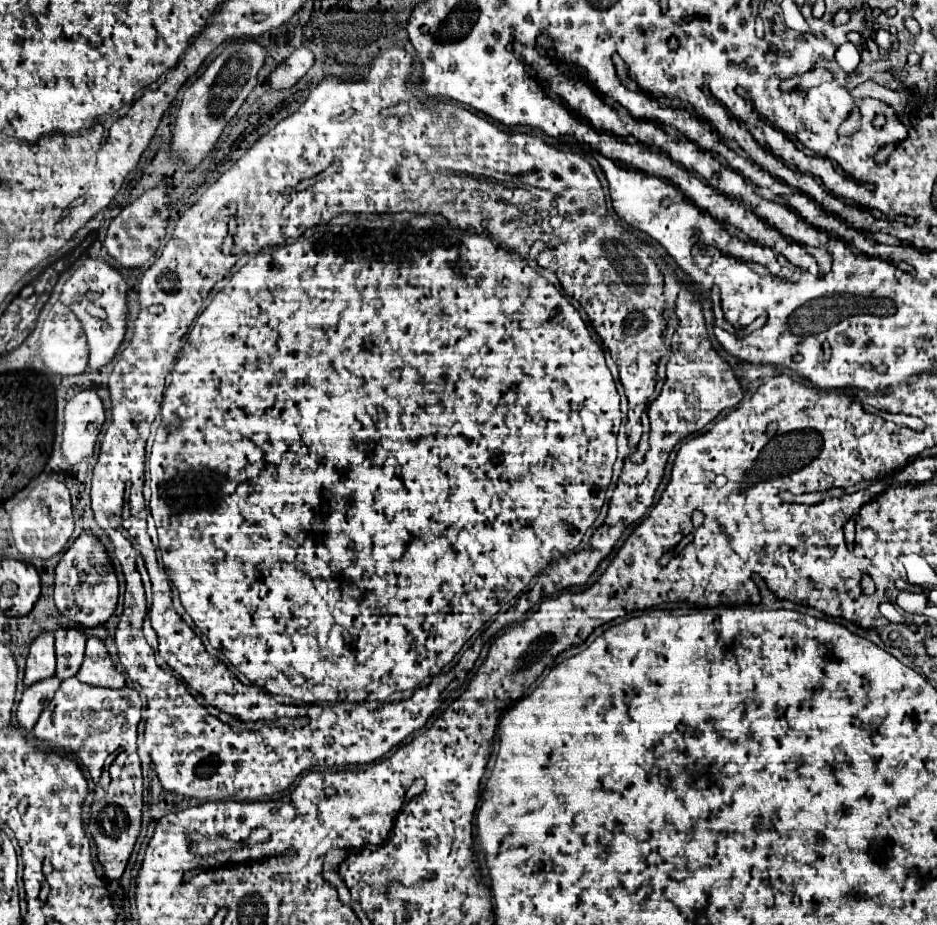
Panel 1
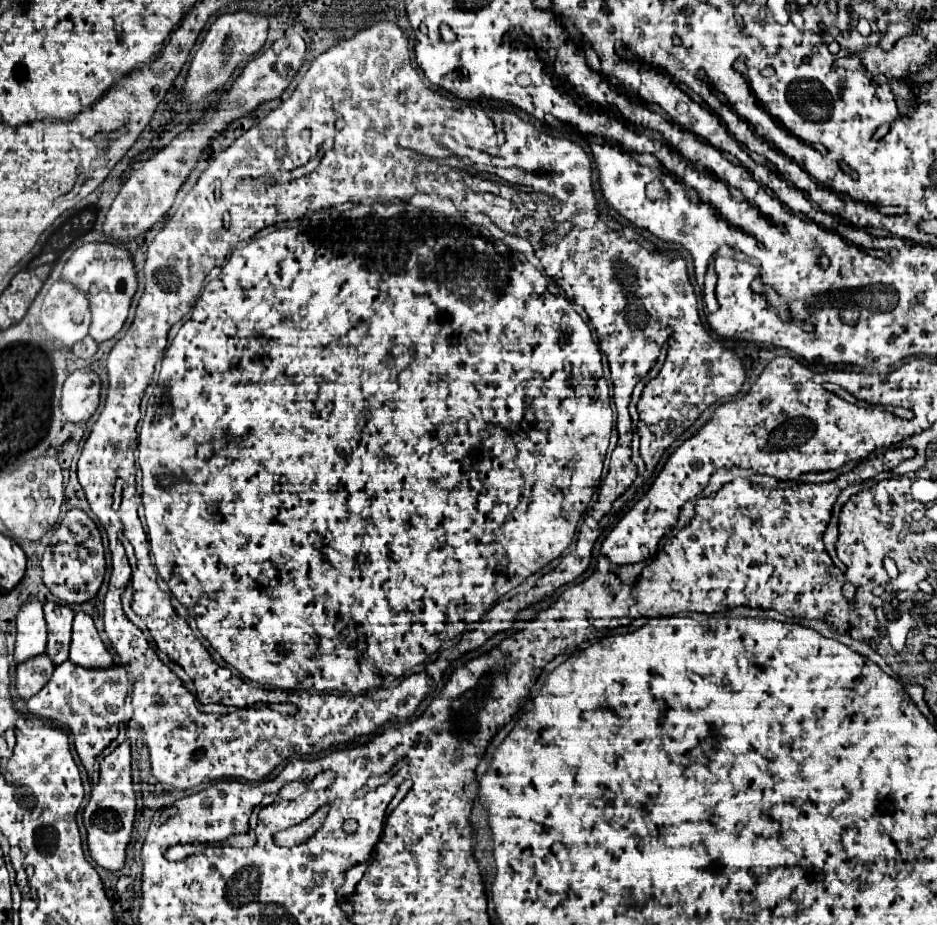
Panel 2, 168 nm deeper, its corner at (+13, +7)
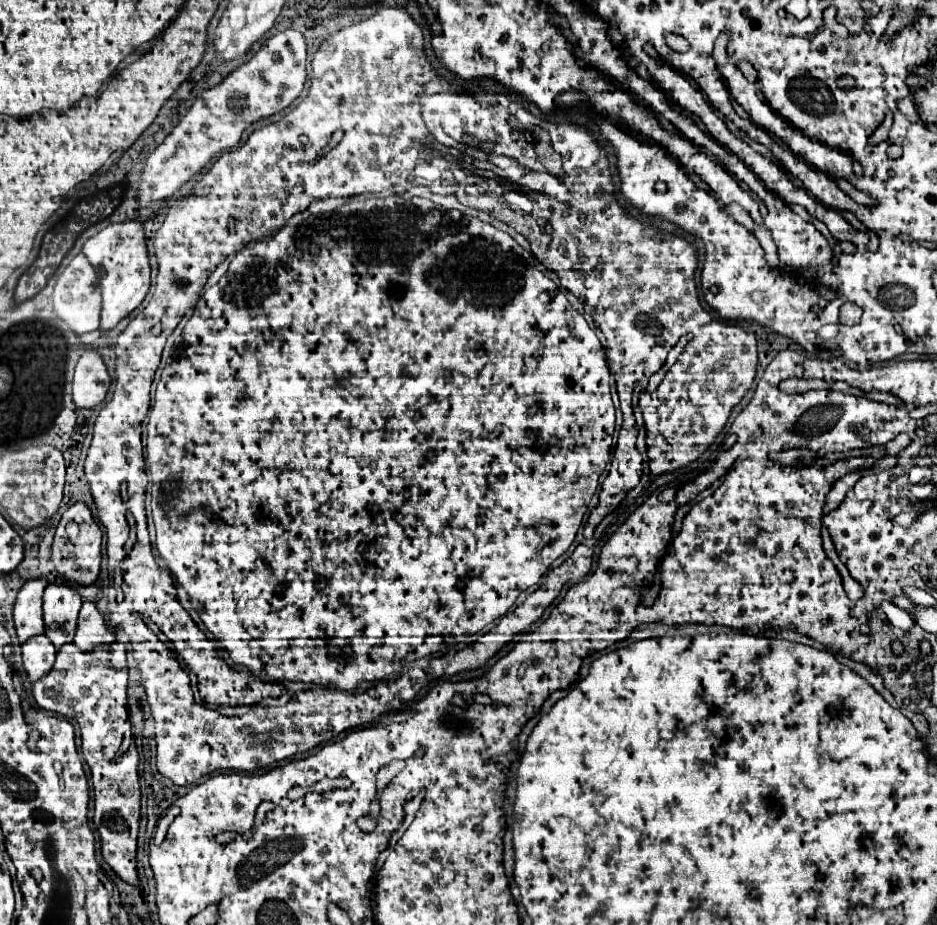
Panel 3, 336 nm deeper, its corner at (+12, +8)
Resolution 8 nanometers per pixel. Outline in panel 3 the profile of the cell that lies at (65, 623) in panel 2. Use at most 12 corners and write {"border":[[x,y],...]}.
{"border":[[65,584],[45,588],[45,636],[73,642],[81,596]]}

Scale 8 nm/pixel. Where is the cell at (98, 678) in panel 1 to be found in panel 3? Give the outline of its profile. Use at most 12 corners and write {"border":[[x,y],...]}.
{"border":[[83,602],[73,644],[89,650],[111,640],[101,612]]}

